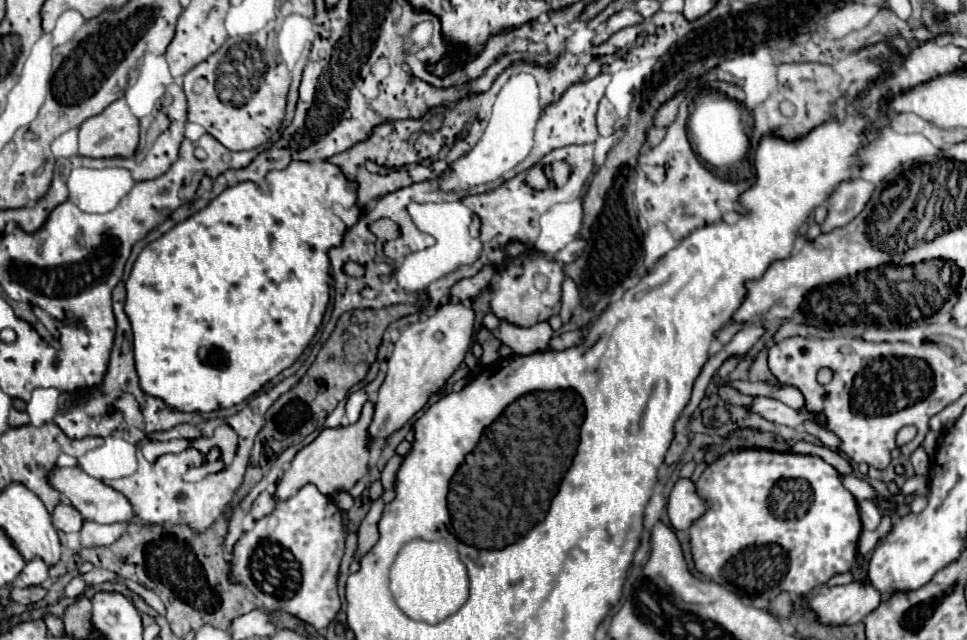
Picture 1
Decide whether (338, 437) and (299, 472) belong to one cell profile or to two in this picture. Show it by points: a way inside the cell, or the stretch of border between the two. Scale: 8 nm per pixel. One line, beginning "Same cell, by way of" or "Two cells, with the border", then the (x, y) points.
Same cell, by way of (318, 452)

